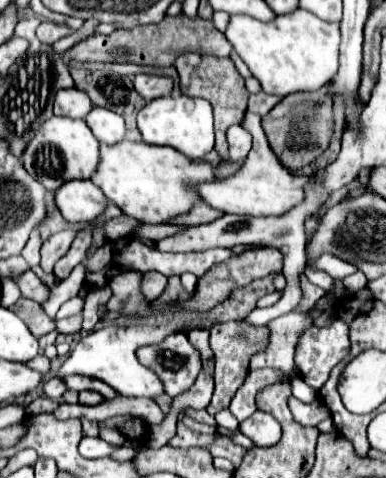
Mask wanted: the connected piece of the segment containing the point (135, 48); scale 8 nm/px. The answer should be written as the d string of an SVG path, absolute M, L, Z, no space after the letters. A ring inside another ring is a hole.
M165 17L161 23L157 25L141 25L135 29L117 29L111 35L101 35L95 33L93 37L77 43L69 53L73 59L79 61L131 61L131 63L139 63L139 65L171 65L177 57L177 53L185 53L185 51L193 51L193 53L209 53L209 55L217 55L217 57L229 57L229 53L233 51L231 43L227 41L227 37L215 29L215 25L211 21L203 21L201 17L189 19L189 17Z

